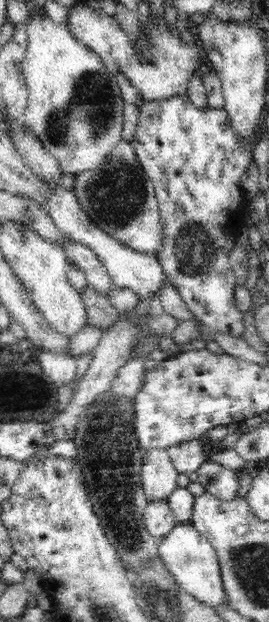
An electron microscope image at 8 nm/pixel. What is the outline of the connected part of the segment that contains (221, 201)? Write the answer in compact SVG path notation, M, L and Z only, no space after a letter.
M187 95L141 103L139 110L139 122L130 145L155 187L155 198L160 207L165 239L156 257L196 320L212 331L241 337L245 330L244 313L235 305L237 284L229 254L241 228L246 225L244 203L247 197L240 183L245 171L253 166L253 148L236 139L224 109L199 110Z

